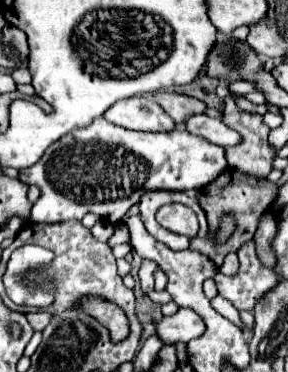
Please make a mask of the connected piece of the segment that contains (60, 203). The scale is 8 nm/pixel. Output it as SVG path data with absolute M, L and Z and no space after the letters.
M95 118L89 126L77 128L77 150L47 150L41 160L25 170L19 170L19 180L25 184L35 184L41 188L41 196L31 210L33 222L55 224L67 220L81 220L85 214L95 214L109 224L119 224L133 204L141 202L141 196L155 190L167 192L187 192L199 190L213 182L221 170L227 168L225 150L217 144L207 142L201 136L193 136L185 130L171 132L135 132L107 122L105 118Z

